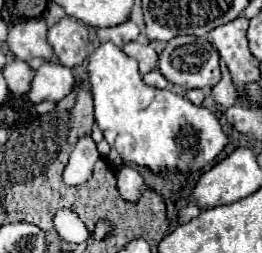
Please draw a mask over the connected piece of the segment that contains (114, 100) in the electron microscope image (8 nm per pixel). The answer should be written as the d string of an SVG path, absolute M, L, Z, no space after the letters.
M104 42L94 48L88 56L86 70L96 122L112 146L112 152L118 154L122 162L148 166L154 172L164 172L166 168L200 172L212 166L214 158L224 150L228 140L212 112L170 90L146 86L138 72L138 62L126 56L116 44Z

